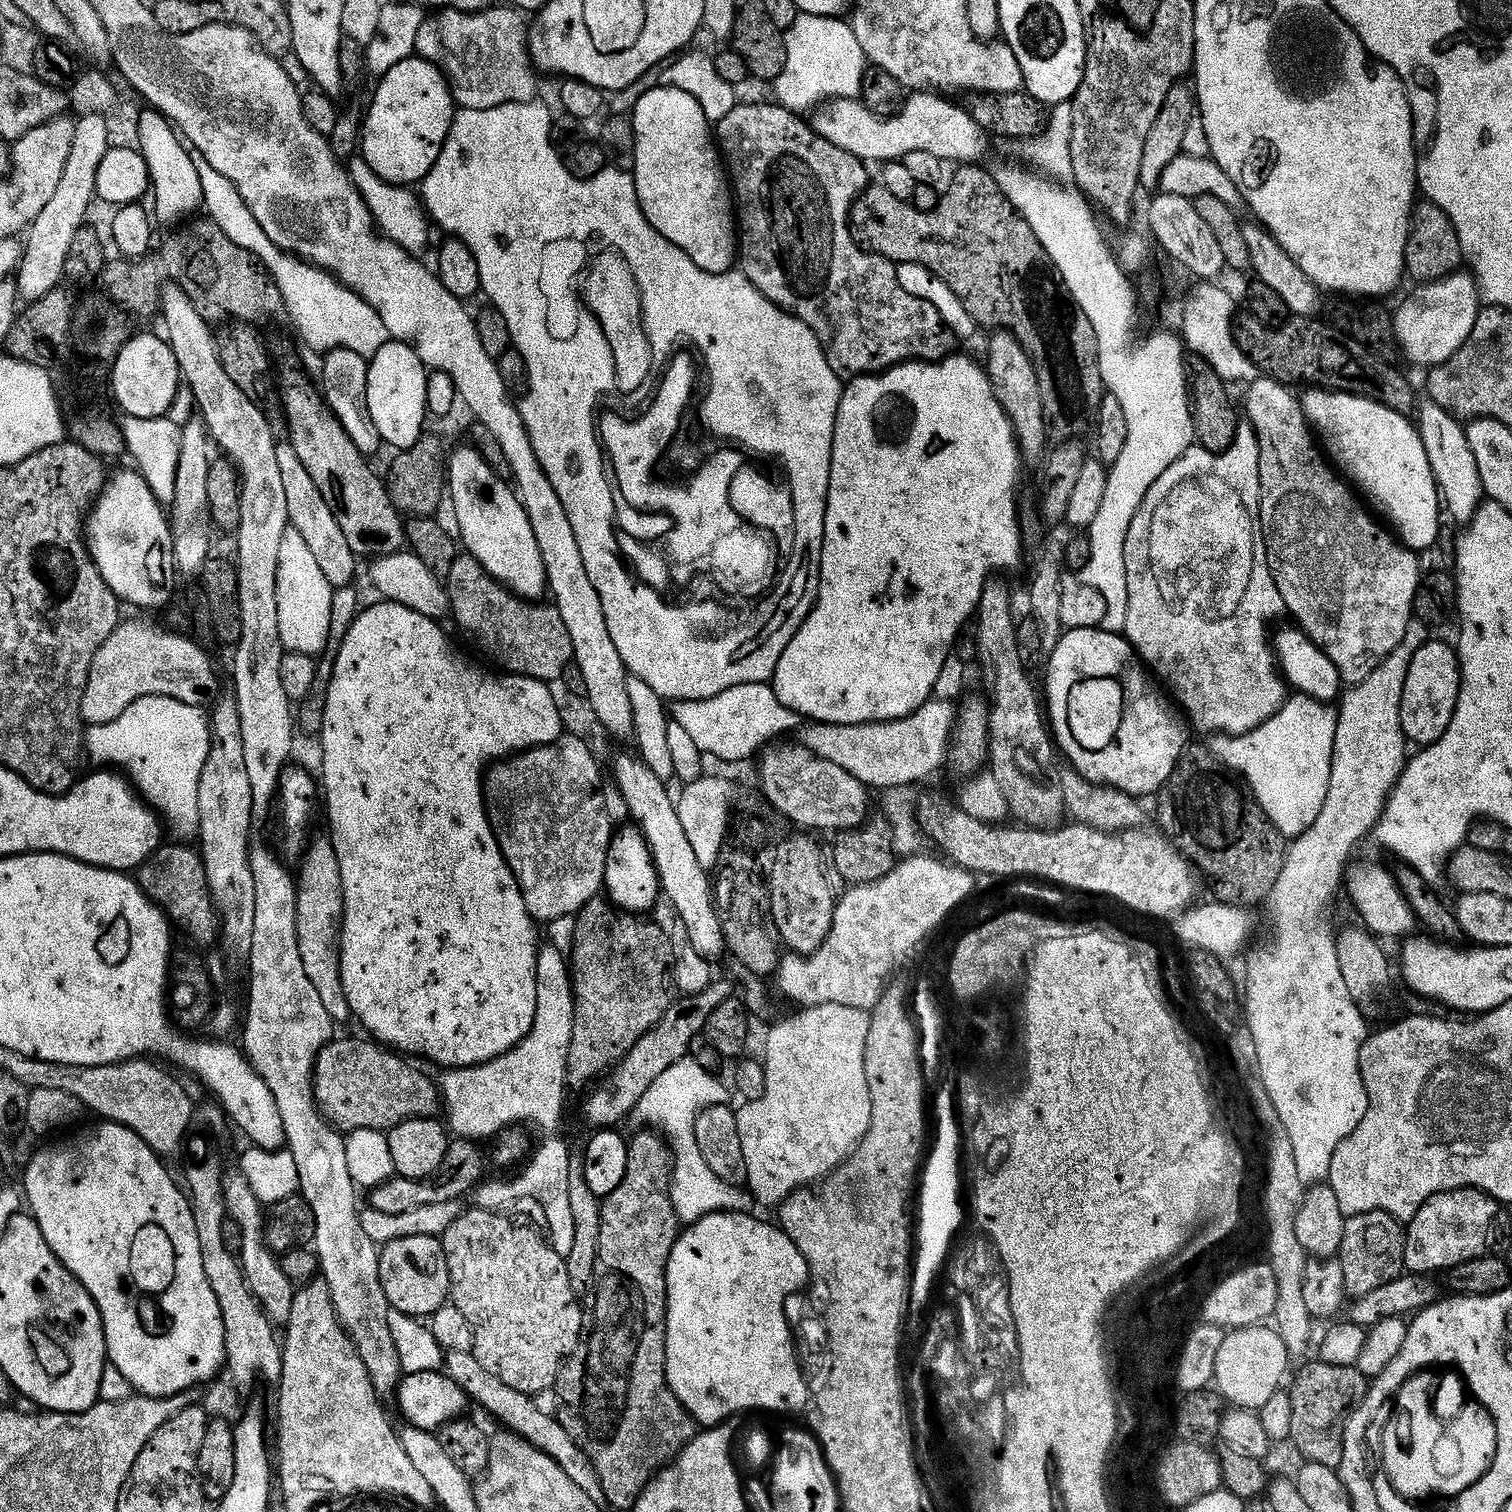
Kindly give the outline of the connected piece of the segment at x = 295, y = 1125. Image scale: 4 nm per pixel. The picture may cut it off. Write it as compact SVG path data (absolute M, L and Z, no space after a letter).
M253 843L248 854L250 871L254 878L254 932L253 944L246 955L248 1013L244 1012L242 1016L242 1051L253 1070L264 1079L266 1086L270 1086L274 1102L278 1102L278 1114L282 1114L286 1152L292 1155L289 1156L290 1163L298 1170L298 1192L309 1204L314 1218L314 1251L318 1272L330 1290L336 1316L352 1340L358 1358L362 1358L362 1366L366 1366L366 1374L370 1378L373 1390L378 1394L391 1393L400 1382L402 1369L398 1350L394 1346L394 1334L390 1334L388 1325L390 1305L378 1274L378 1246L360 1225L358 1203L356 1204L358 1188L350 1178L350 1170L346 1170L345 1137L321 1115L312 1092L316 1055L324 1044L333 1039L334 1022L322 1007L314 986L310 986L310 978L306 978L306 970L302 970L302 958L298 958L296 885L293 875L284 869L284 864L276 857L275 850L267 848L264 844Z

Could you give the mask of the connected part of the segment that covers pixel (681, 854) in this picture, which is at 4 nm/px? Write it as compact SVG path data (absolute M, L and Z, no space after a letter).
M635 755L620 756L612 764L612 776L616 779L616 788L624 795L624 804L628 807L628 812L633 816L635 827L639 828L648 843L648 849L652 855L652 861L656 867L656 876L660 879L663 899L668 899L672 903L672 908L676 911L679 923L686 930L690 946L698 950L698 954L705 958L725 955L726 947L723 938L722 926L719 924L718 914L713 904L713 885L710 883L709 873L698 864L698 859L694 856L693 847L690 846L686 833L682 830L682 825L678 820L676 806L673 797L668 797L665 781L660 780L642 763Z

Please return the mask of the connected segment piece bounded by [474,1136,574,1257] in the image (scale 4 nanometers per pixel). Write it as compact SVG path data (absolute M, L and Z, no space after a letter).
M548 1136L537 1146L536 1153L534 1152L535 1148L527 1157L526 1163L528 1162L528 1165L513 1180L492 1180L489 1184L481 1183L475 1189L474 1204L478 1208L500 1210L503 1209L503 1204L512 1204L515 1200L526 1199L527 1196L532 1200L537 1200L541 1210L544 1211L544 1220L548 1223L547 1239L553 1250L559 1256L565 1257L570 1254L574 1243L574 1217L570 1211L570 1201L566 1190L570 1149L562 1141Z

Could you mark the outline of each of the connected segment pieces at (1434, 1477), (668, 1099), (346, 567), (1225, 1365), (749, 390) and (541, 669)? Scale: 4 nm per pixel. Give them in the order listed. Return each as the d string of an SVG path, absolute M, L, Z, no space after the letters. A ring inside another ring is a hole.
M1428 1364L1413 1365L1412 1374L1404 1382L1397 1381L1396 1386L1381 1396L1381 1400L1400 1402L1400 1418L1396 1430L1384 1428L1384 1442L1375 1451L1382 1453L1382 1466L1376 1468L1374 1480L1380 1480L1378 1488L1402 1490L1406 1494L1422 1494L1430 1490L1454 1492L1466 1488L1474 1476L1484 1470L1484 1454L1492 1452L1492 1436L1488 1436L1486 1450L1468 1448L1464 1444L1442 1442L1440 1426L1430 1416L1430 1410L1436 1406L1436 1398L1428 1394Z
M691 1058L676 1061L651 1082L634 1109L635 1118L644 1123L641 1125L663 1136L671 1151L670 1195L676 1216L684 1226L715 1212L753 1211L754 1197L747 1187L722 1182L718 1174L706 1166L706 1158L702 1158L702 1150L698 1150L698 1142L694 1142L694 1122L702 1109L711 1104L729 1103L728 1088L720 1080L719 1075L708 1073Z
M277 443L276 457L278 458L278 471L282 474L282 486L286 490L286 514L289 525L294 530L298 530L298 534L302 534L311 556L318 561L322 575L326 577L326 582L330 582L332 589L347 589L352 584L351 580L356 576L358 557L350 550L334 514L330 514L330 506L326 506L321 492L318 491L318 486L314 486L310 474L306 474L306 466L298 462L298 454L294 454L291 444Z
M1251 1324L1248 1328L1234 1328L1225 1331L1222 1338L1222 1346L1218 1346L1218 1358L1214 1358L1214 1374L1212 1379L1215 1391L1229 1405L1249 1410L1258 1410L1281 1387L1280 1379L1283 1378L1288 1364L1290 1364L1290 1357L1285 1352L1283 1340L1275 1327L1265 1326L1264 1324Z
M533 98L526 102L514 102L513 104L503 104L502 106L490 106L482 110L474 110L473 108L457 107L452 113L452 124L448 127L448 133L444 139L444 144L440 147L438 158L434 162L434 166L424 176L422 183L418 188L418 196L423 203L423 209L427 213L427 218L433 225L436 224L442 231L448 232L449 237L462 241L467 248L472 251L474 258L478 262L478 274L480 275L480 292L483 295L488 295L491 307L496 308L506 318L506 326L512 335L512 344L514 348L520 351L520 356L524 359L524 368L528 371L528 393L524 396L524 401L519 401L518 407L521 418L524 420L525 429L529 434L530 445L532 445L534 454L537 455L537 460L541 464L542 470L546 474L546 478L550 480L550 485L557 491L558 498L561 499L562 506L565 507L566 514L569 515L571 529L574 530L574 536L577 538L578 548L581 550L582 563L586 568L586 572L590 576L590 582L593 583L595 590L602 602L602 611L606 618L606 627L610 632L610 639L614 642L614 647L621 655L622 662L625 664L627 671L631 675L642 678L642 682L646 682L646 686L650 686L650 690L657 692L661 698L668 702L677 700L705 700L726 690L730 686L738 686L739 684L762 684L771 681L774 670L778 666L778 658L782 658L782 650L786 650L786 646L790 642L790 638L794 638L794 634L802 626L802 622L807 618L808 611L812 608L809 600L804 600L804 606L797 608L793 606L780 606L782 600L774 600L774 586L764 586L764 584L740 584L740 586L719 586L716 584L716 576L712 576L712 572L708 572L708 544L714 544L718 540L724 538L732 538L732 528L740 528L740 522L768 522L770 518L782 518L782 532L788 530L812 530L814 535L804 536L804 552L800 552L800 556L804 556L804 564L812 564L812 566L804 566L804 584L810 584L814 591L818 590L818 582L820 581L820 551L822 550L822 533L824 532L824 499L828 493L828 467L832 459L830 458L830 450L832 449L832 435L834 434L834 422L836 421L836 411L838 410L838 402L840 401L840 393L842 391L841 377L834 374L834 370L826 362L826 354L822 350L822 346L818 342L818 338L810 330L810 326L806 326L797 316L791 316L790 313L784 311L774 302L770 302L770 298L766 298L744 277L744 273L739 270L729 270L726 272L707 272L702 270L687 256L682 250L678 250L678 246L674 246L674 242L670 242L662 234L658 234L658 230L654 226L650 226L647 215L640 208L636 187L632 181L631 172L623 172L622 169L606 166L598 174L581 178L573 176L568 170L567 163L562 159L561 153L558 151L555 144L552 143L552 121L553 113L548 113L546 105L540 101L540 98ZM511 220L525 220L525 224L520 224L516 228L516 232L492 232L492 224L508 224ZM678 336L688 336L692 340L696 340L700 344L700 348L706 352L708 356L708 364L696 364L696 356L692 356L692 364L672 364L672 368L668 368L668 372L664 372L664 384L660 384L660 392L656 392L656 376L654 370L660 366L660 362L666 362L668 356L668 346L674 344L674 338ZM750 354L758 358L752 358L750 364ZM780 372L800 372L804 378L804 384L788 384L788 380L780 380ZM740 474L740 488L732 488L736 476Z
M458 554L450 566L446 577L448 590L448 607L450 617L476 643L476 648L488 660L497 664L497 669L513 676L529 676L535 680L553 682L573 663L570 635L562 624L562 618L555 606L547 606L543 602L529 602L520 599L512 591L507 590L482 565L469 554Z

